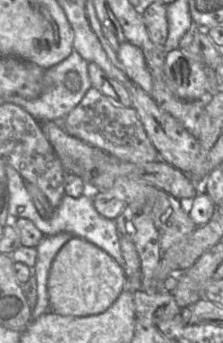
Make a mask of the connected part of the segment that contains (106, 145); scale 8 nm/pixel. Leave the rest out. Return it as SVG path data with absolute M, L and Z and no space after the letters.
M90 87L78 105L60 122L64 131L81 141L130 163L147 163L159 159L134 108L112 102L96 88Z

